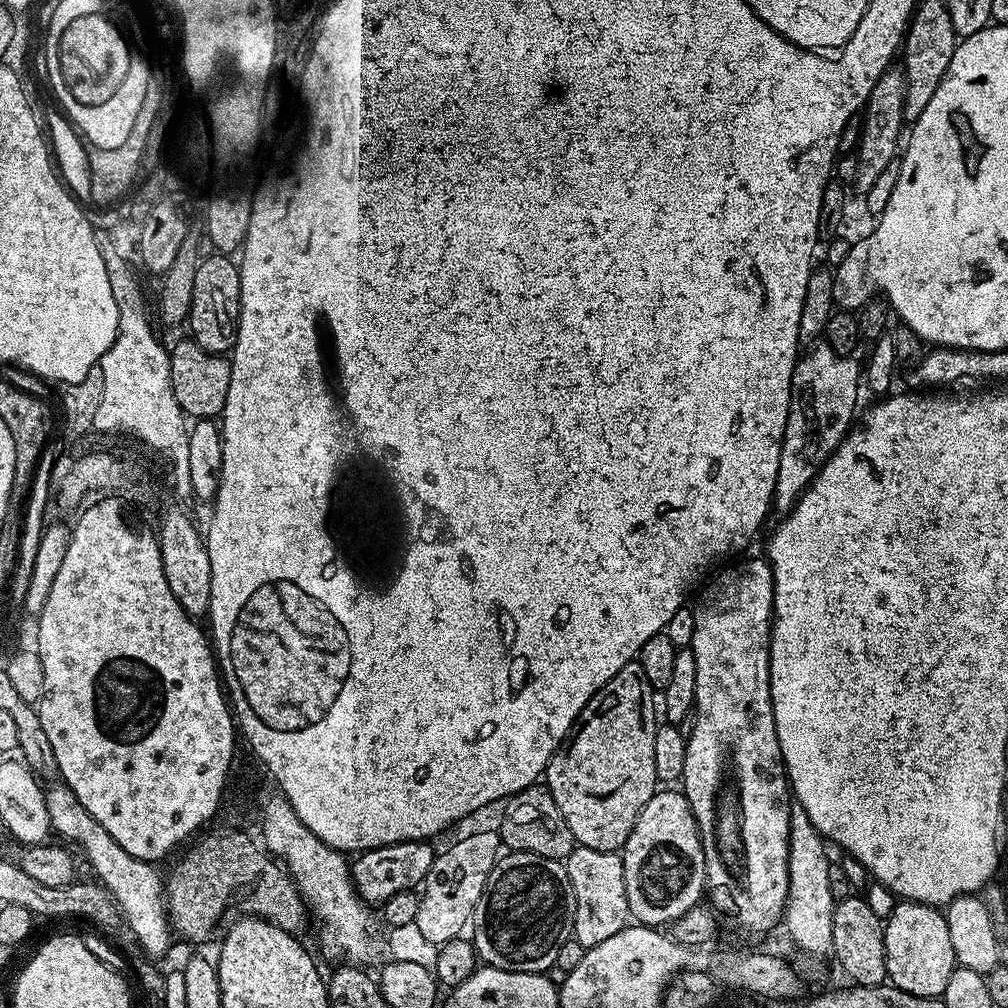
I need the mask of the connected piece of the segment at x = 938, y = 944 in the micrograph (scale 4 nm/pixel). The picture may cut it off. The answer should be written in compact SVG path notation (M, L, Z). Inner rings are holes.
M900 900L884 921L884 945L886 946L886 970L893 988L901 988L906 994L915 996L943 997L946 982L956 967L954 946L950 943L950 926L947 915L939 907L920 904L917 900Z

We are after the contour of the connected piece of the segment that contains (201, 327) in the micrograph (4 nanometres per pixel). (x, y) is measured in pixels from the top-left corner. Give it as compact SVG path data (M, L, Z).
M228 254L205 255L194 277L194 298L188 311L187 327L192 327L191 339L202 350L217 354L231 353L240 325L240 270L237 261Z

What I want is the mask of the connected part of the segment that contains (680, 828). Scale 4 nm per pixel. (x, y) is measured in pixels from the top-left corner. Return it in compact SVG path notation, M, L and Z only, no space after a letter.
M657 790L644 808L641 808L634 822L630 836L622 849L625 872L626 902L629 903L631 919L645 926L671 926L686 910L701 903L705 895L708 879L706 878L706 858L702 850L702 838L698 830L698 822L694 818L694 810L690 810L690 802L683 791L663 792Z

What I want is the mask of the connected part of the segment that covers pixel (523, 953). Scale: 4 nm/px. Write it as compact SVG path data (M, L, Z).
M525 852L501 855L494 870L490 870L490 878L486 878L478 906L472 911L470 939L476 946L477 957L485 965L511 972L547 973L555 969L558 950L567 940L573 939L575 908L575 890L572 889L571 880L561 861Z

